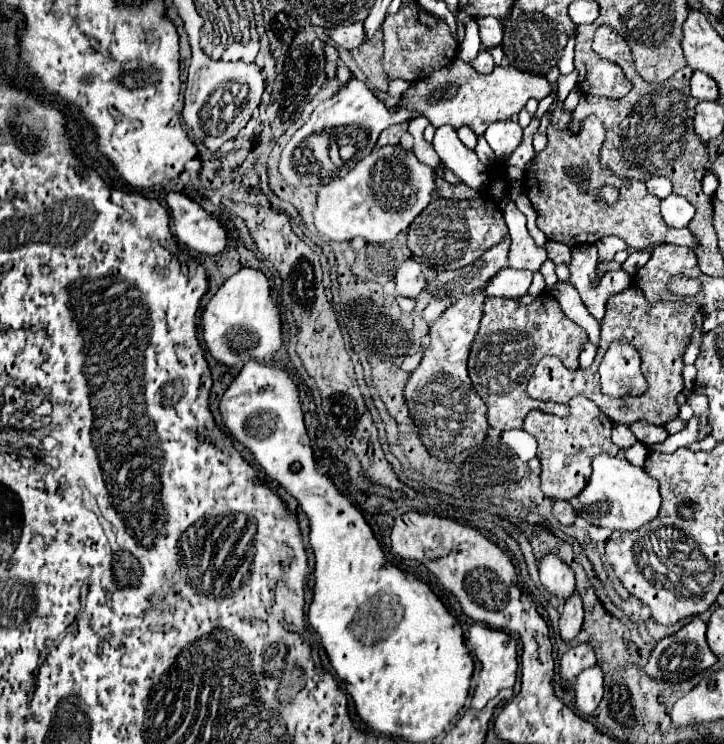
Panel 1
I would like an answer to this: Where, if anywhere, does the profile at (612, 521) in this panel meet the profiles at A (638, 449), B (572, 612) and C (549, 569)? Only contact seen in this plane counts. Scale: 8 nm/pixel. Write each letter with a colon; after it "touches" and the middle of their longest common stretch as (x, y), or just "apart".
A: touches (630, 462)
B: apart
C: apart

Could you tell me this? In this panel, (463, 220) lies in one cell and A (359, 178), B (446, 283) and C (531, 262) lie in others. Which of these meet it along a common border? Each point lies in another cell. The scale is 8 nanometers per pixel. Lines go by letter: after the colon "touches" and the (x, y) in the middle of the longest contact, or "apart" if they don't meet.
A: touches (420, 211)
B: touches (477, 258)
C: touches (505, 221)

